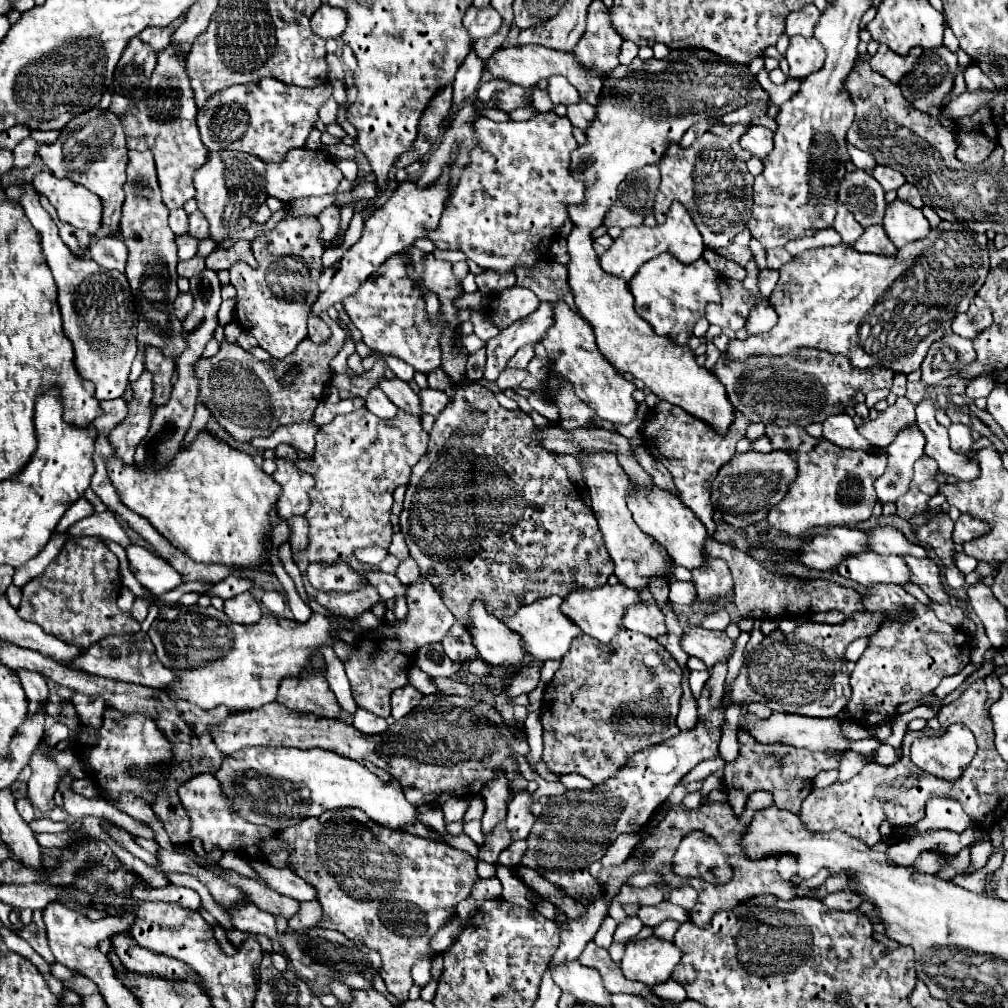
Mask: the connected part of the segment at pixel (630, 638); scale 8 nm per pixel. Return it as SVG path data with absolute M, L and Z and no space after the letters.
M622 630L610 644L598 644L592 636L580 634L570 652L562 658L558 672L546 686L542 700L544 724L544 762L556 774L582 774L594 784L606 782L632 754L646 746L654 746L664 738L676 736L676 716L682 696L682 668L680 664L654 640L638 636L638 632Z

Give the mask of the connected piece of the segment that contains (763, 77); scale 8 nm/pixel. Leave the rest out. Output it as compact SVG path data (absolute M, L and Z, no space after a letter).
M762 68L762 70L758 72L758 82L760 82L762 88L772 96L772 104L776 104L776 106L780 106L780 104L784 104L786 100L790 100L790 98L798 92L798 88L800 88L800 80L798 80L798 78L792 78L792 76L788 76L784 84L774 84L774 82L768 78L768 70L766 70L766 68Z

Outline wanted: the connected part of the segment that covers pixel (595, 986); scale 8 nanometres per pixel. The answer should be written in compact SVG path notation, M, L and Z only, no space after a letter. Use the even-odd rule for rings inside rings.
M578 960L554 968L552 978L562 988L562 992L570 992L580 1002L606 1006L606 1002L610 1000L610 994L606 992L598 972L594 968L582 966Z

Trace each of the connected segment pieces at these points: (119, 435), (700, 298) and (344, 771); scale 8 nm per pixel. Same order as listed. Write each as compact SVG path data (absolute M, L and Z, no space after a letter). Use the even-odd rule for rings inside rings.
M142 372L142 376L132 384L134 388L134 400L128 404L128 418L118 424L110 436L108 442L114 448L114 454L124 462L132 464L134 462L134 448L138 442L146 436L152 420L152 410L150 410L150 400L152 400L152 376L150 372Z
M670 254L656 256L638 270L628 286L634 294L634 310L638 316L642 316L658 336L670 336L674 344L688 344L694 324L698 318L704 318L704 306L710 302L718 304L718 300L722 300L714 270L704 258L692 264L682 264Z
M244 748L230 754L214 776L220 780L222 792L230 796L230 800L236 800L234 808L248 822L264 824L274 832L292 826L292 820L296 822L298 816L320 816L326 810L348 806L364 810L374 822L394 830L404 830L406 824L418 822L420 816L420 808L406 800L398 778L382 782L360 762L322 748ZM262 814L268 814L274 820L262 822Z

